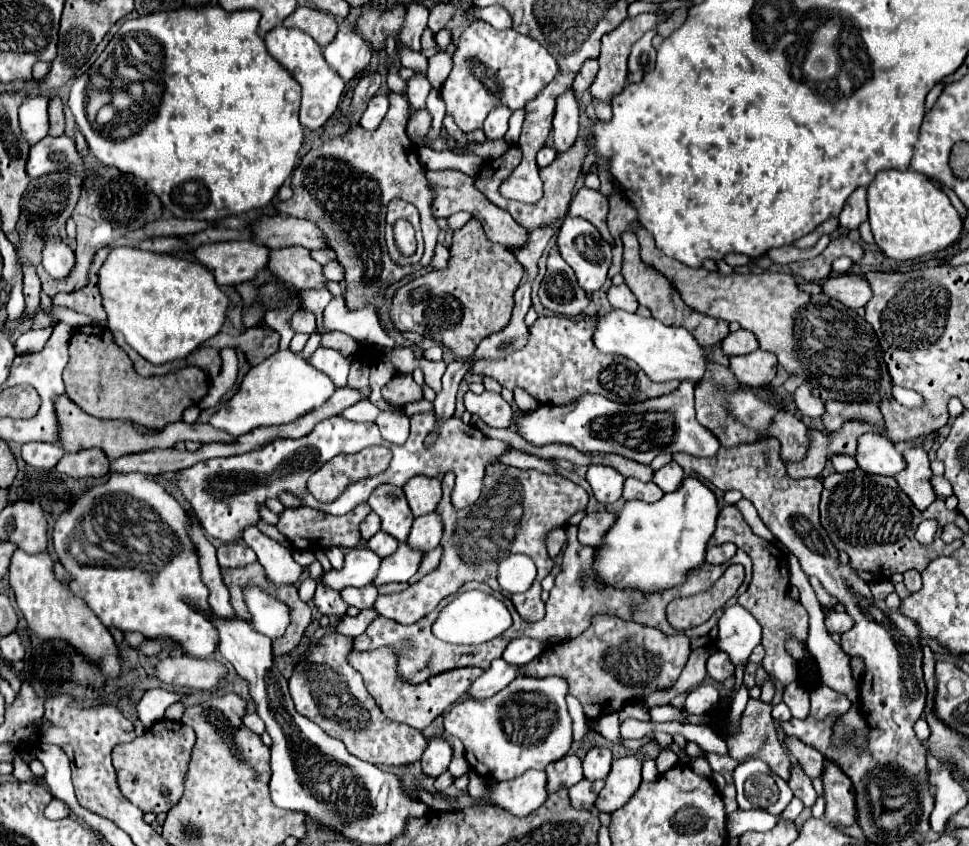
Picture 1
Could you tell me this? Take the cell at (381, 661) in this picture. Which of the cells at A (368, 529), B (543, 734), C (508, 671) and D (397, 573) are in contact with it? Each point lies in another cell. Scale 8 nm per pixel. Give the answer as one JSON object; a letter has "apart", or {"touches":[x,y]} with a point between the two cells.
{"A":"apart","B":{"touches":[455,703]},"C":{"touches":[471,683]},"D":"apart"}

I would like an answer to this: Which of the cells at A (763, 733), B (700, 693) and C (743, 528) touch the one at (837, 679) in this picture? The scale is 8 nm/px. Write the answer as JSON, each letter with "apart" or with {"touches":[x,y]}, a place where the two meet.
{"A":"apart","B":"apart","C":{"touches":[808,617]}}

